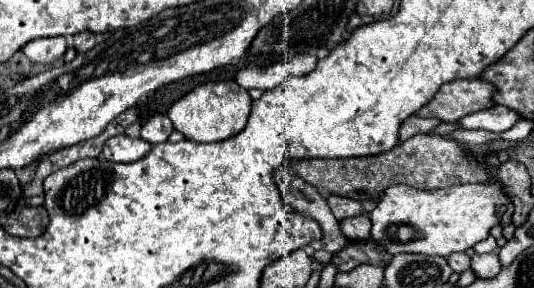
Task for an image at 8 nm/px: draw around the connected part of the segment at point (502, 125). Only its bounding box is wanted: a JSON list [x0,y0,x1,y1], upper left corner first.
[458,105,518,133]

